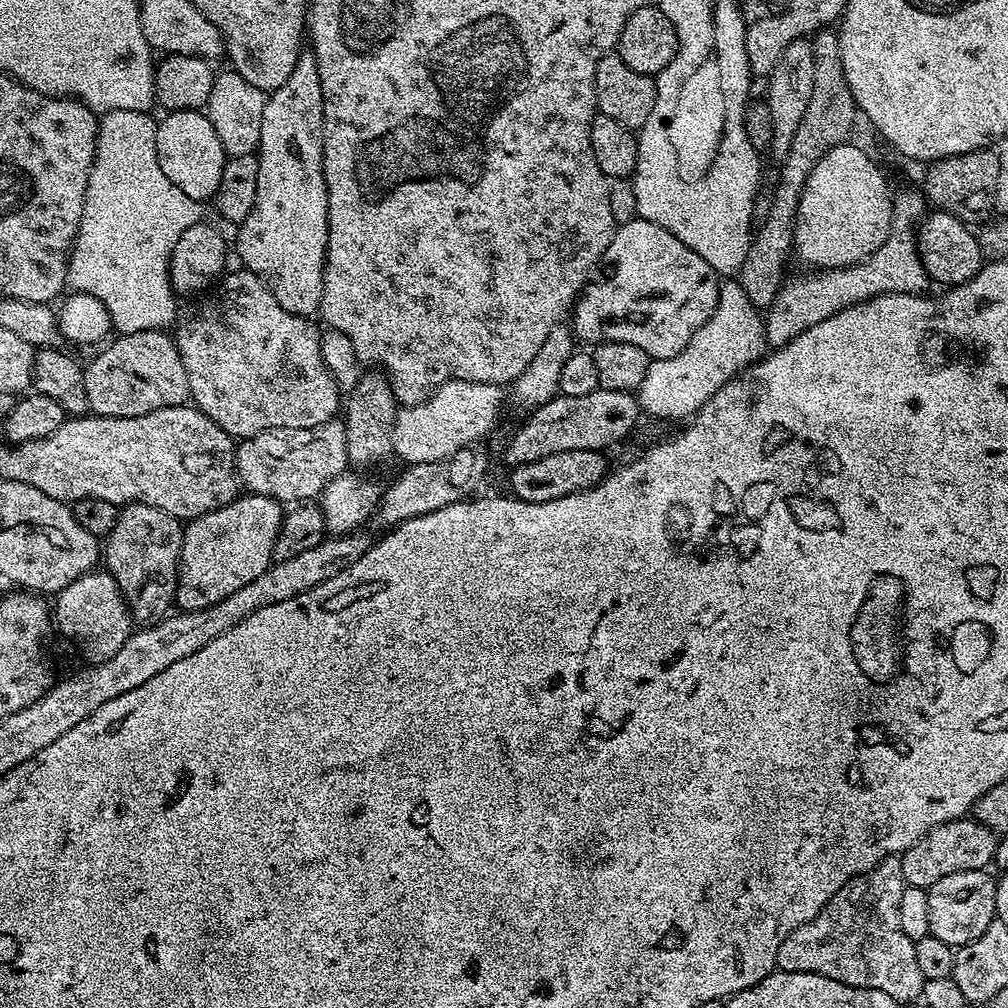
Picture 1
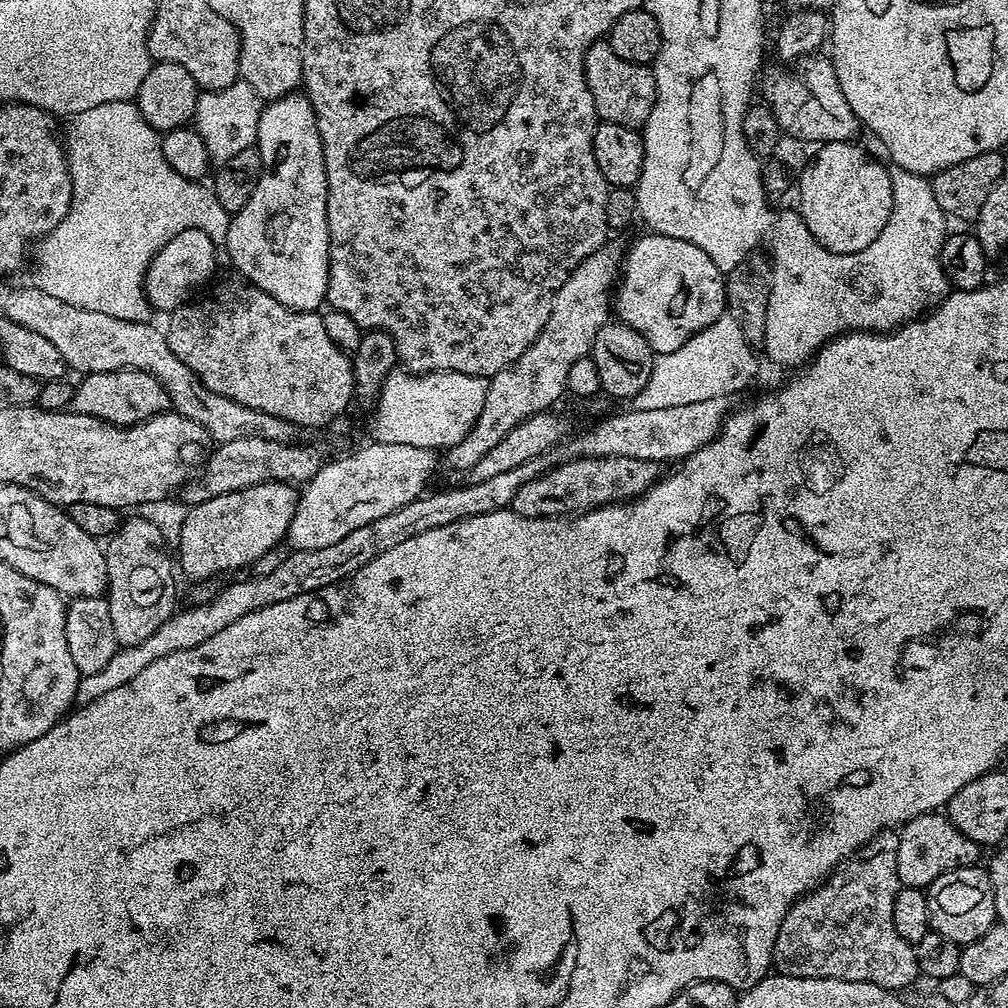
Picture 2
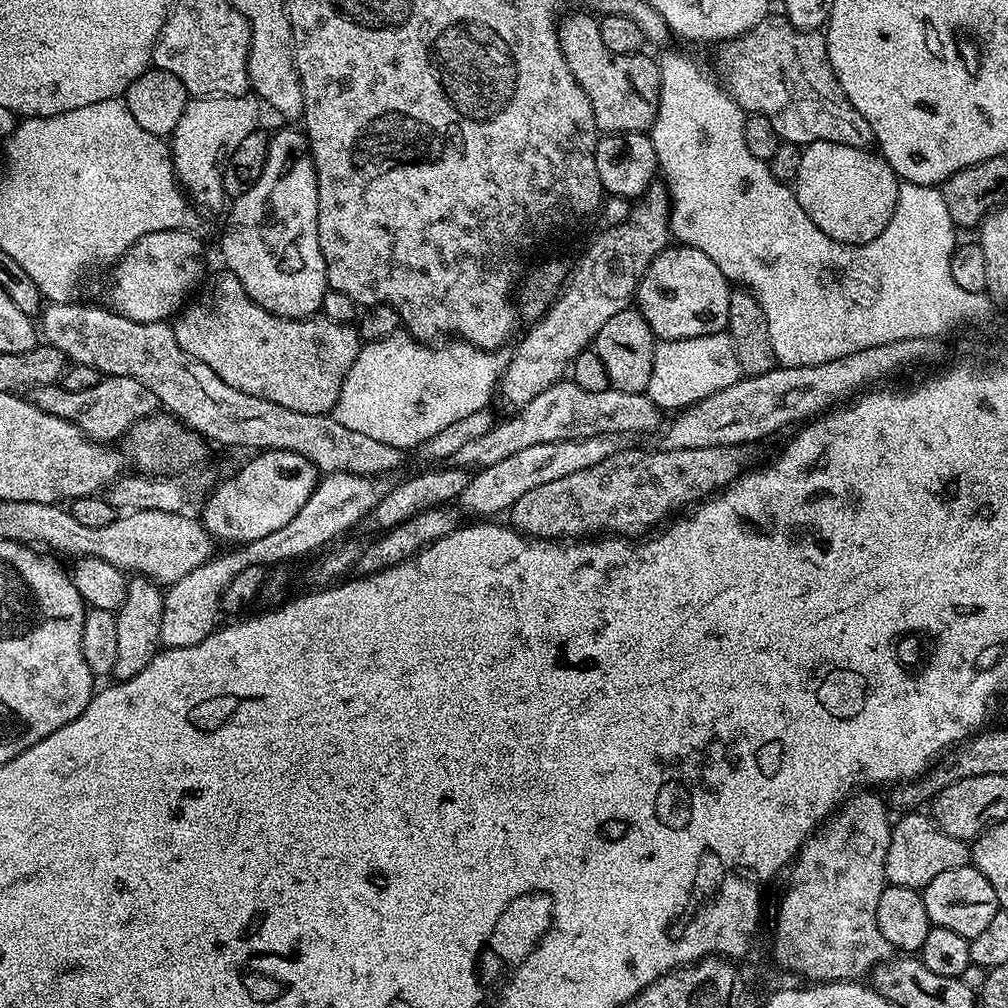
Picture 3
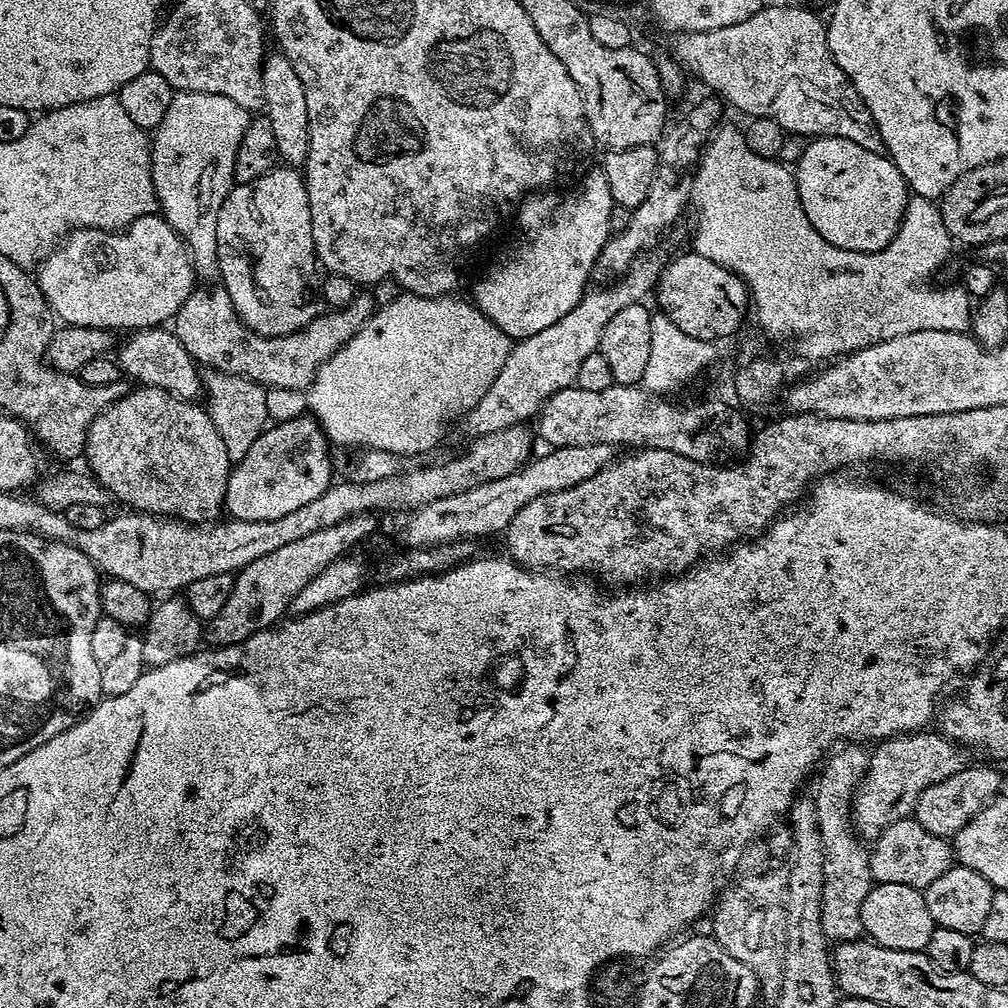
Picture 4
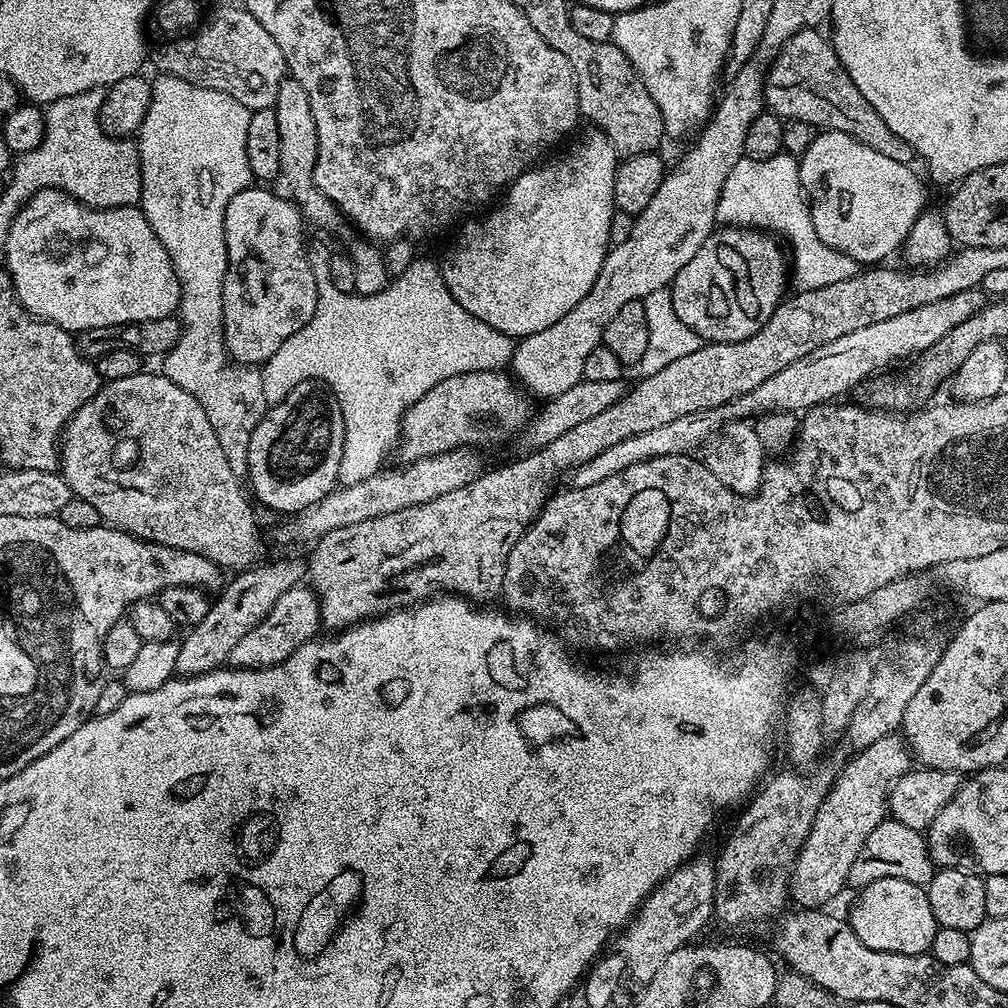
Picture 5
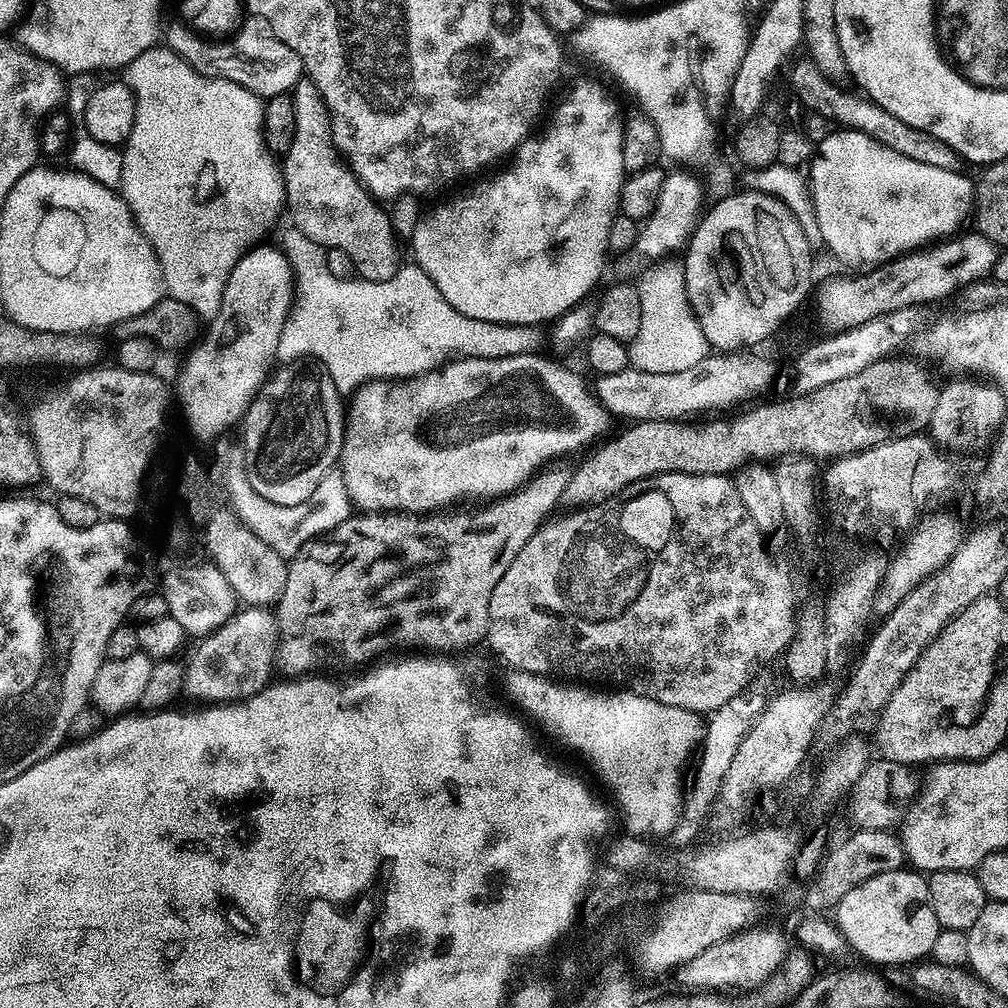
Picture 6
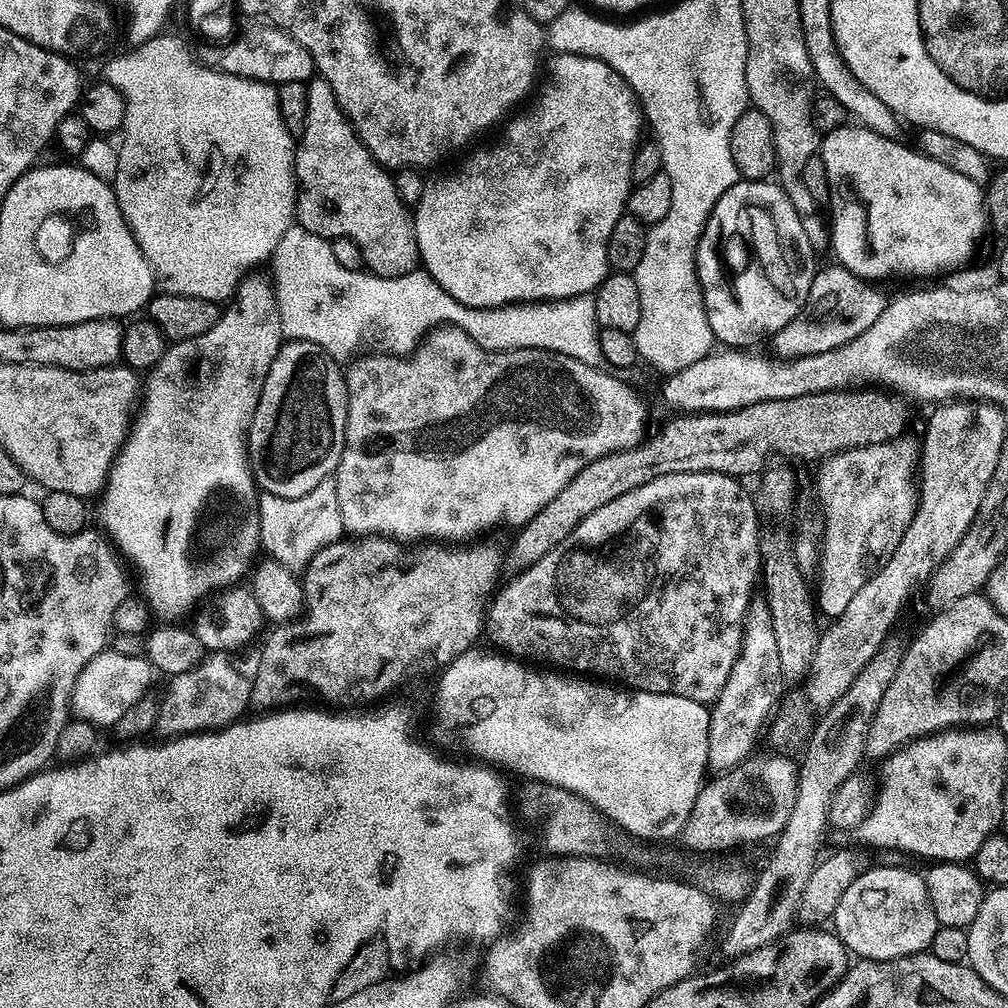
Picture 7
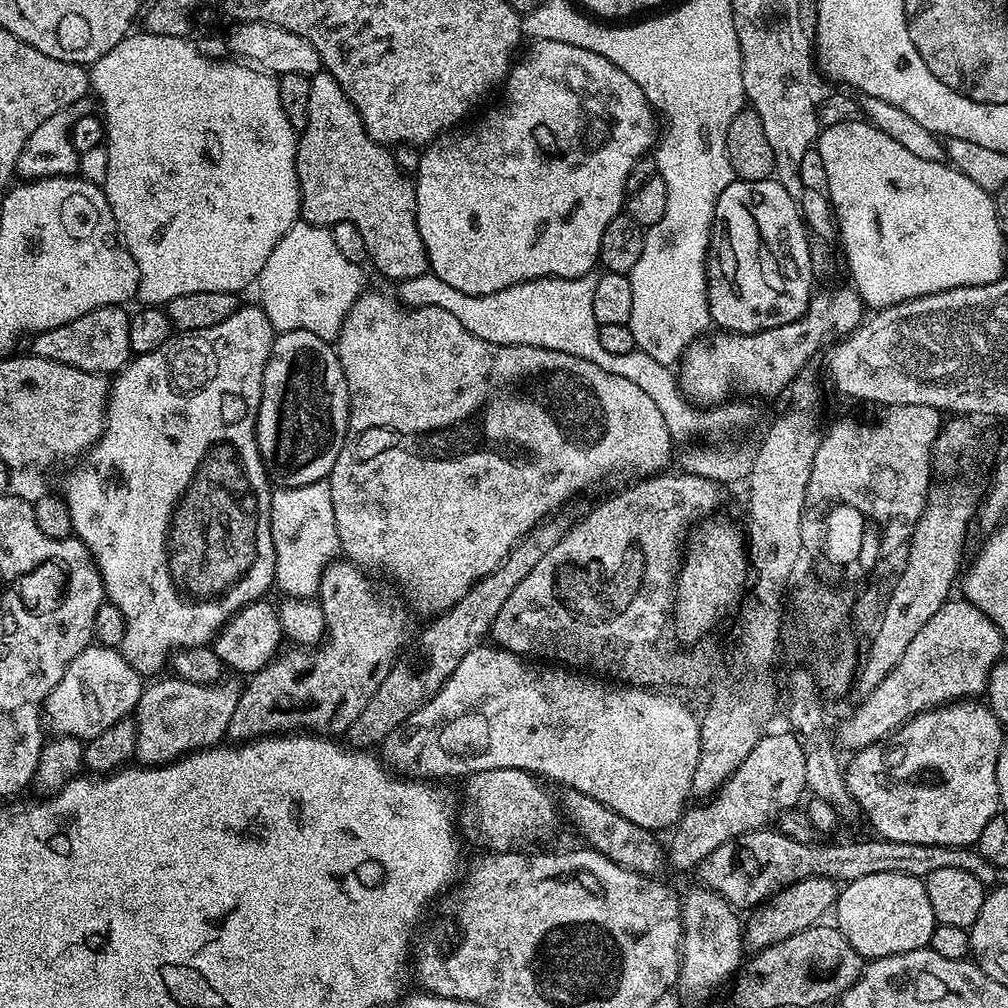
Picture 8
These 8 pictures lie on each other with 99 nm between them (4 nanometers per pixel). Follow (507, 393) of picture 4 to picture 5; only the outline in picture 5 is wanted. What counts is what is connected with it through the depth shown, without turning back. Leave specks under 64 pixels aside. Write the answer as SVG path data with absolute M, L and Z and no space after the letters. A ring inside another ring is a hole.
M756 58L749 60L742 66L742 70L738 70L738 74L734 74L727 81L728 89L725 90L724 97L722 92L710 119L703 125L696 145L685 154L684 161L677 166L676 172L669 171L665 175L662 186L658 186L658 194L654 194L654 199L650 201L650 206L646 206L646 210L642 210L639 216L635 217L630 238L621 245L609 247L608 254L602 262L602 270L598 270L598 278L594 278L594 286L590 286L590 294L586 294L586 298L582 298L582 302L578 302L578 306L574 306L570 314L558 318L554 326L546 326L546 330L538 330L538 334L523 337L515 345L510 365L511 375L533 397L557 396L583 380L582 366L590 355L590 350L602 343L606 326L610 326L610 318L614 318L614 314L618 314L618 310L622 310L626 302L645 300L647 296L654 294L654 290L668 288L678 270L682 270L682 266L686 266L686 262L690 262L690 258L694 258L694 254L698 254L698 250L702 250L709 243L718 224L716 203L720 200L722 186L730 170L734 170L736 163L744 156L746 130L750 130L750 122L754 122L754 118L758 118L766 108L766 68L758 61Z

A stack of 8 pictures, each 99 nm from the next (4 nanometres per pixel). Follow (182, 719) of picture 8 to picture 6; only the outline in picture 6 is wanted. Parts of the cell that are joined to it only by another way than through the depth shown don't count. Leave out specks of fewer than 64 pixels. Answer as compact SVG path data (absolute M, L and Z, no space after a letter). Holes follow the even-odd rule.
M248 606L237 611L212 635L199 641L200 649L193 654L192 661L187 661L186 664L184 692L198 696L202 702L235 702L247 699L268 687L273 679L272 667L278 664L278 649L282 644L279 627L281 625L278 623L277 613L271 607Z

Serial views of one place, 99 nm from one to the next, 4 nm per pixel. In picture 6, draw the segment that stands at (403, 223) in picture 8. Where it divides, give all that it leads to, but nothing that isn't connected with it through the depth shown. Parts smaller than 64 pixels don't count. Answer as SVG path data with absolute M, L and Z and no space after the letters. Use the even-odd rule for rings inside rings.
M301 78L290 95L294 104L294 138L290 142L290 150L282 156L282 175L284 204L286 212L288 208L289 218L292 219L291 227L306 234L307 238L313 239L314 242L320 243L324 249L343 250L354 261L354 270L359 279L386 282L386 278L394 278L394 274L402 266L401 245L391 228L389 213L365 191L351 169L338 157L336 147L332 145L332 119L314 82Z

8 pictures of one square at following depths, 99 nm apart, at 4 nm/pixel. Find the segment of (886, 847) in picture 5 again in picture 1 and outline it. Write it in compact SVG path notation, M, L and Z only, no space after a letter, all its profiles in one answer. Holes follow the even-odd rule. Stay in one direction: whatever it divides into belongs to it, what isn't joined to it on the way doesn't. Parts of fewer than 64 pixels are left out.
M975 818L951 820L942 826L934 826L914 846L910 846L900 856L902 878L909 888L930 889L934 882L946 878L946 874L958 874L962 870L987 869L996 859L998 836L982 826Z

